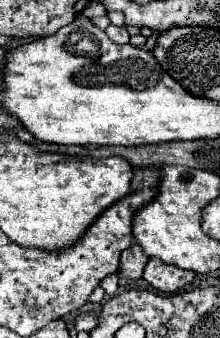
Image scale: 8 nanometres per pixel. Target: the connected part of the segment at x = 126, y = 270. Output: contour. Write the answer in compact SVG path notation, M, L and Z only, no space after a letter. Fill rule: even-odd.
M136 243L128 249L122 251L120 255L120 269L118 269L118 277L126 277L126 279L140 279L144 265L148 263L148 257L144 255L142 247L138 247Z

